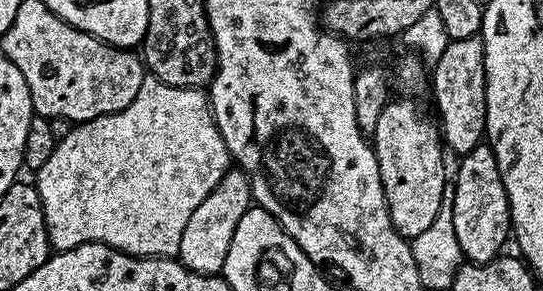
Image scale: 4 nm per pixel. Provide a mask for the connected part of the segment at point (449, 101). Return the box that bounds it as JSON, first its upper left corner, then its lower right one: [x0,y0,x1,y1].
[431,36,487,155]

